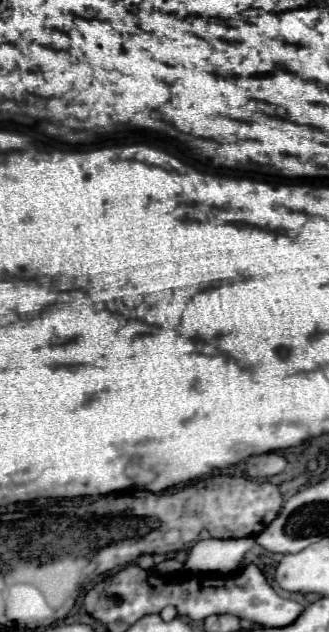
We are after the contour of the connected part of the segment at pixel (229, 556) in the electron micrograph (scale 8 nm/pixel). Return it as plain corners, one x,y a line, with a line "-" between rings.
251,537
203,539
189,551
185,569
193,573
231,573
245,565
245,553
255,545

